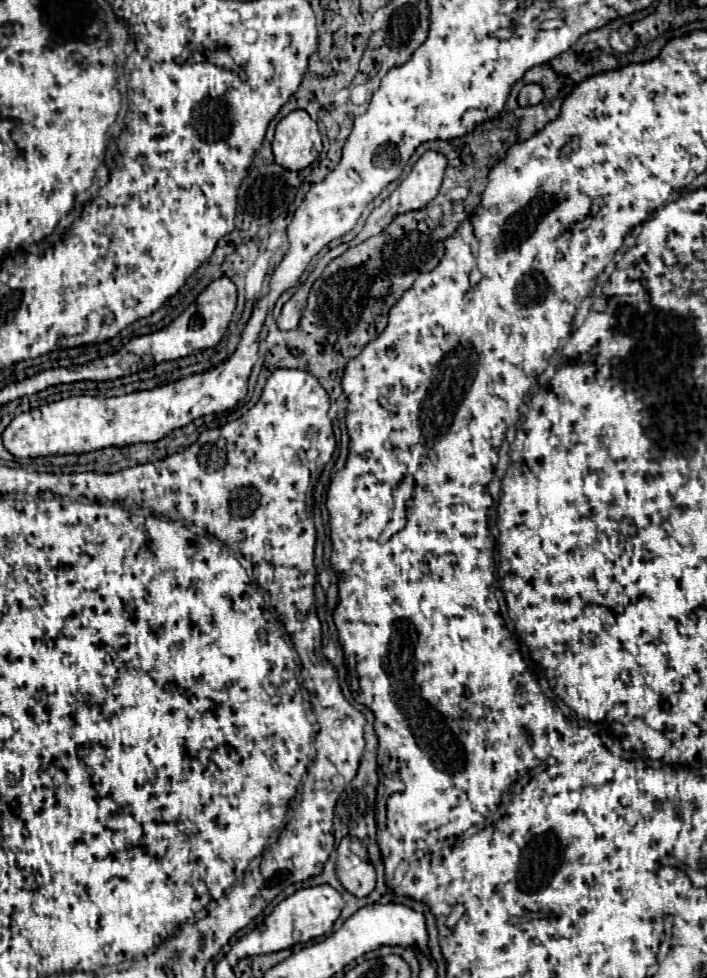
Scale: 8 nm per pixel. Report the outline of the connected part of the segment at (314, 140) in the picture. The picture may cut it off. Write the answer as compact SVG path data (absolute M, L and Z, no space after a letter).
M293 111L277 123L273 139L275 163L299 171L309 167L321 153L321 133L307 111Z

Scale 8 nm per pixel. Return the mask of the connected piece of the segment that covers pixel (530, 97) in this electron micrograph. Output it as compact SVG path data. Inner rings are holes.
M527 83L523 85L523 89L519 91L517 103L521 107L529 107L529 105L537 105L543 99L543 87L537 83Z

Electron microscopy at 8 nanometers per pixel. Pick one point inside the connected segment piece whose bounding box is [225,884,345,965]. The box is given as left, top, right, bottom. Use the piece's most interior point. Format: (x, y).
(308, 913)

